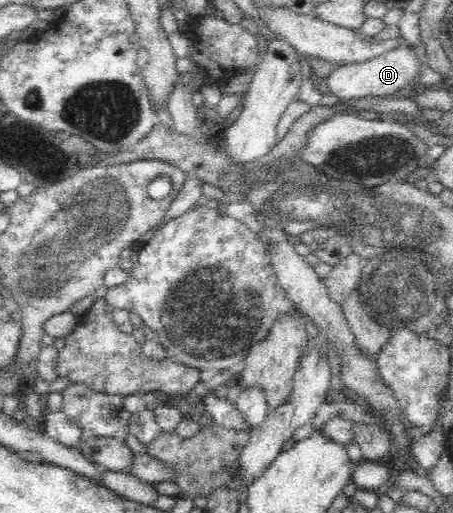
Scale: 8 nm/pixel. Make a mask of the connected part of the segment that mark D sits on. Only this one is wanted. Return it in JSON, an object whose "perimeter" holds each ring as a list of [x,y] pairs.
{"perimeter":[[[400,45],[368,61],[346,64],[334,69],[327,77],[323,92],[339,97],[340,100],[361,99],[366,96],[378,96],[379,98],[399,96],[416,83],[418,64],[419,61],[411,52],[409,45]]]}

